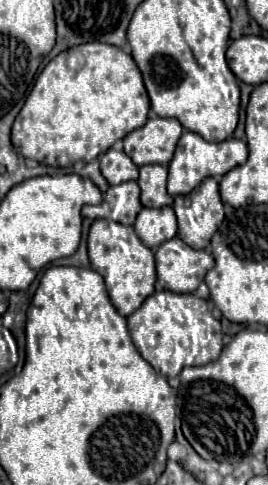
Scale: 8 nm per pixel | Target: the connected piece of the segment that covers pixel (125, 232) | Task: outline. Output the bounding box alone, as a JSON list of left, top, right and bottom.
[88,220,154,316]

